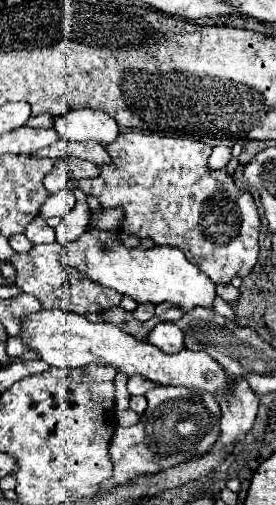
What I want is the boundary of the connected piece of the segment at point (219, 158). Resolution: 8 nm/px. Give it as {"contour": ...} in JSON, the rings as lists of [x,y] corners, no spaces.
{"contour":[[[215,147],[211,157],[209,157],[209,167],[211,169],[223,169],[231,159],[231,147]]]}

